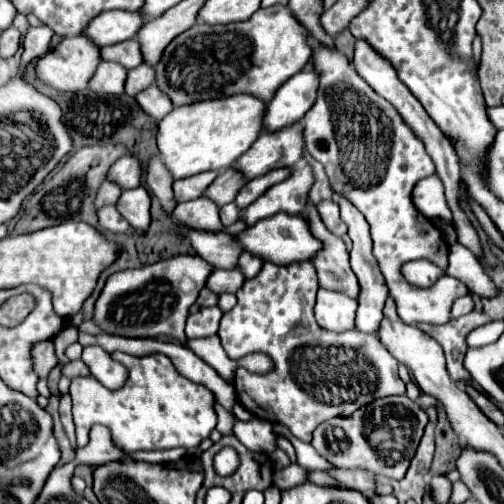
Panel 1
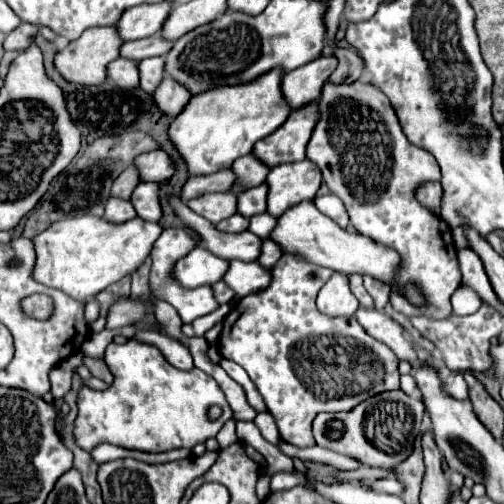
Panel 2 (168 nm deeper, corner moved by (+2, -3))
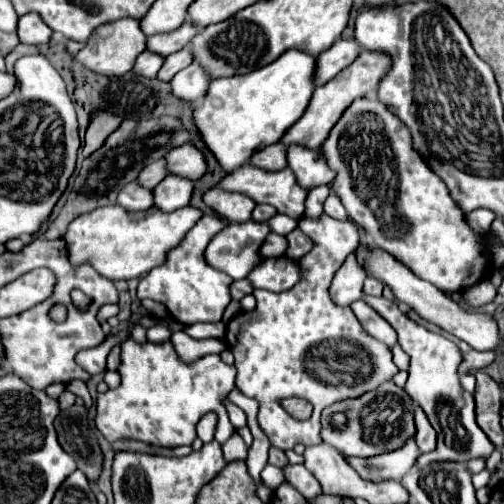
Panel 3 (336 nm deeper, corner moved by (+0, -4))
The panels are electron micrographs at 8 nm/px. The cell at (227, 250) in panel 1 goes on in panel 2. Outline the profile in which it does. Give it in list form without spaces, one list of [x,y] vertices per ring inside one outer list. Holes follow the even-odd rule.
[[[171,194],[169,204],[175,212],[175,216],[183,222],[185,228],[197,234],[201,244],[215,256],[223,260],[241,260],[241,262],[253,262],[257,258],[257,250],[261,246],[261,238],[251,232],[239,232],[239,234],[227,234],[217,230],[213,224],[205,222],[205,218],[193,214],[179,196]]]

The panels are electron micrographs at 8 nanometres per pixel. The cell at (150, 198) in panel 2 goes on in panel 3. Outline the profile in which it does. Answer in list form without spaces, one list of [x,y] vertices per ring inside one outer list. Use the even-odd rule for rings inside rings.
[[[167,175],[159,187],[153,189],[155,193],[155,205],[163,211],[175,211],[179,207],[189,205],[191,193],[193,193],[193,181],[179,177],[179,175]]]

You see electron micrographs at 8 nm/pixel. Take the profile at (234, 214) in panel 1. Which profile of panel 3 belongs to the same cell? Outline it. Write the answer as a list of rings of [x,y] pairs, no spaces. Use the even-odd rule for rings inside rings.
[[[229,223],[211,239],[205,259],[211,267],[227,273],[235,281],[245,279],[263,261],[261,245],[269,233],[269,223]]]

